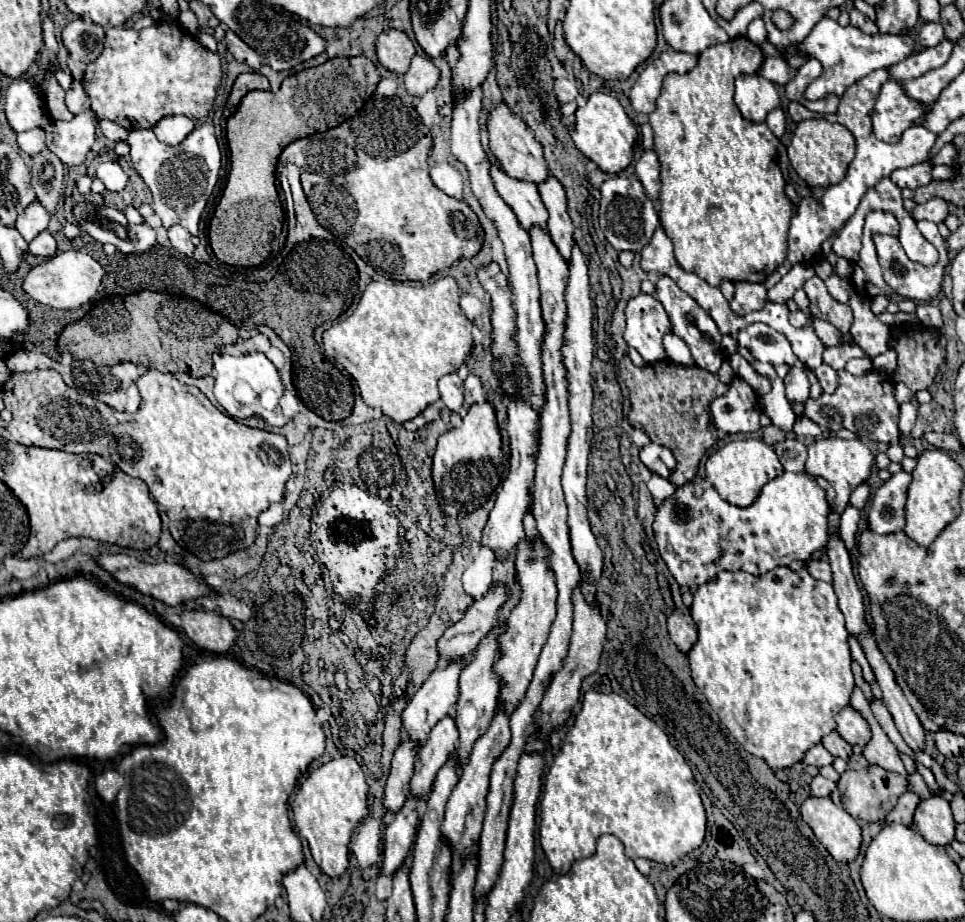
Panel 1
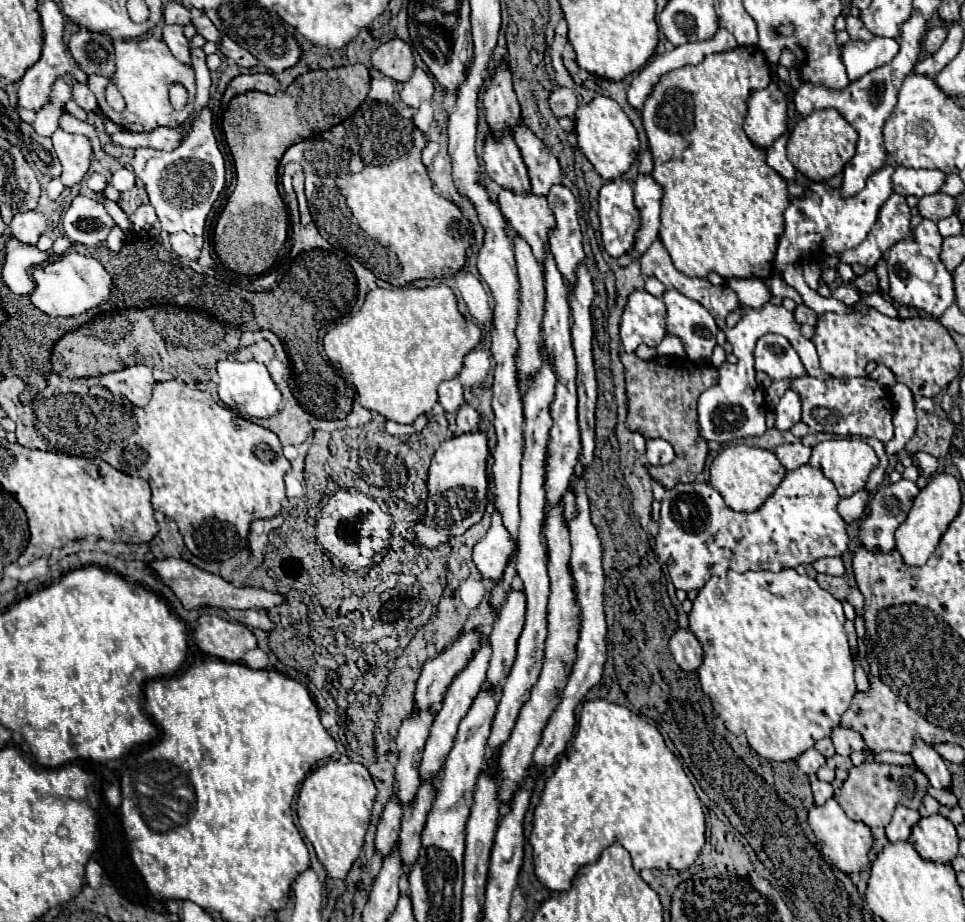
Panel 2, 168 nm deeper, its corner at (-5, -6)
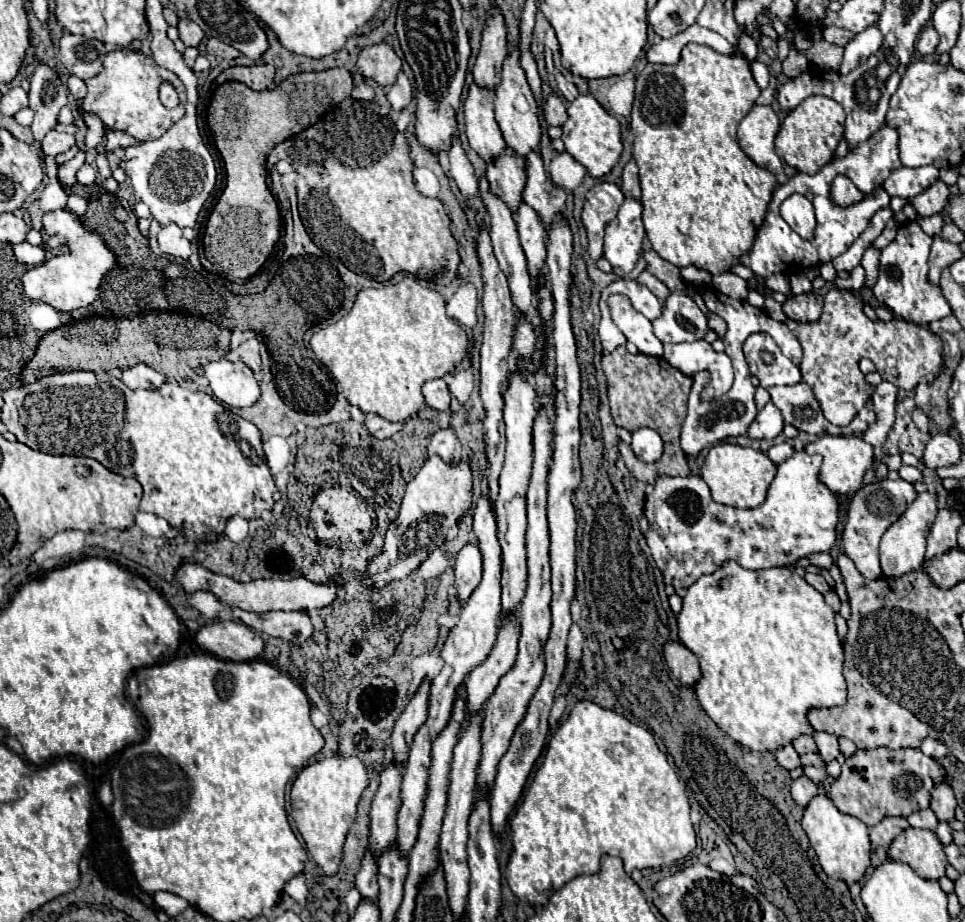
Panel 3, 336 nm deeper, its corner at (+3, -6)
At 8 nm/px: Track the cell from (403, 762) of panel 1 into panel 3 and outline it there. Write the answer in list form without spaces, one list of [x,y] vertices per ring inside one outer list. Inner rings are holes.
[[[371,848],[365,850],[361,868],[359,868],[357,876],[355,876],[355,886],[359,888],[359,892],[361,892],[363,898],[377,900],[377,894],[379,894],[379,884],[377,884],[377,858],[371,852]]]

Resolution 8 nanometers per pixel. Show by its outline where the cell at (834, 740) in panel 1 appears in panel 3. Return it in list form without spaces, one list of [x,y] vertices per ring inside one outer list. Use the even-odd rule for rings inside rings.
[[[799,736],[797,740],[793,740],[793,746],[799,754],[809,754],[809,752],[817,752],[817,746],[813,742],[811,736]]]

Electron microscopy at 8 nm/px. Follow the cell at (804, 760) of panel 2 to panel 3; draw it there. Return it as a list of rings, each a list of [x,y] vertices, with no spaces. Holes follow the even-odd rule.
[[[789,744],[789,746],[783,746],[781,750],[777,750],[777,752],[775,752],[775,758],[777,758],[777,762],[779,762],[783,768],[787,768],[787,770],[795,770],[795,768],[801,766],[801,758],[799,758],[799,754],[793,750],[791,744]]]

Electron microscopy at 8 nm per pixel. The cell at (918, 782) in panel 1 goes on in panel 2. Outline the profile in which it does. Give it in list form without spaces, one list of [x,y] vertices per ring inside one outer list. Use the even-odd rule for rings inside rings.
[[[925,796],[923,798],[923,806],[919,808],[919,814],[921,816],[933,816],[933,814],[939,814],[939,808],[941,808],[941,804],[933,798],[933,796]]]

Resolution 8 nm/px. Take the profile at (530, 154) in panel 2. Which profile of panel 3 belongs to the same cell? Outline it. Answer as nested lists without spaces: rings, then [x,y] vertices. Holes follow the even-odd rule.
[[[513,52],[511,56],[505,58],[501,74],[503,74],[501,84],[495,90],[495,120],[503,132],[507,146],[513,150],[513,154],[521,154],[521,158],[525,158],[525,154],[529,154],[529,150],[539,152],[541,128],[539,128],[539,120],[537,120],[537,104],[535,104],[533,92],[529,90],[525,72],[519,66],[519,52]]]

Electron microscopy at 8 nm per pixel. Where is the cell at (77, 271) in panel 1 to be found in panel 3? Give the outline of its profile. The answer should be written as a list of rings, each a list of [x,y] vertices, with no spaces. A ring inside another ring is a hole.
[[[55,210],[47,212],[42,218],[42,225],[49,236],[61,234],[66,239],[69,254],[63,256],[53,256],[51,260],[29,268],[21,282],[25,288],[25,294],[35,300],[35,302],[45,302],[61,312],[71,312],[77,308],[87,308],[93,304],[99,296],[99,286],[101,278],[115,266],[115,254],[107,250],[99,234],[89,234],[85,224],[79,222],[73,214],[65,210]]]

